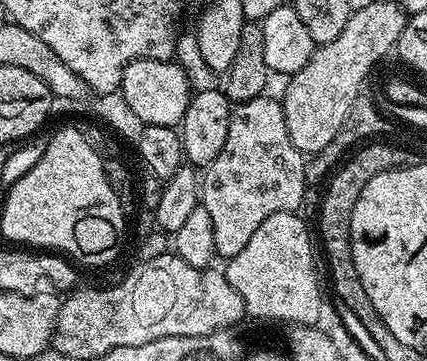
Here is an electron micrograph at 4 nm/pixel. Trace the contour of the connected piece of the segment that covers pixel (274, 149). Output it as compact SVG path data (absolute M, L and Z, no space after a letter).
M263 94L243 104L234 104L228 122L228 139L216 154L216 162L204 169L200 180L200 206L208 210L212 218L212 234L216 241L218 256L229 258L240 254L248 246L248 238L256 234L256 226L277 212L298 212L306 196L307 157L288 136L281 99Z

